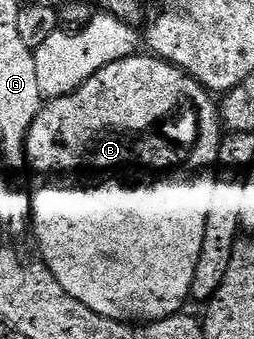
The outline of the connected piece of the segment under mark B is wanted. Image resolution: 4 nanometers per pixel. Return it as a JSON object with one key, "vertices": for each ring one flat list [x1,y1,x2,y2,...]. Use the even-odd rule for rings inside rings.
{"vertices":[[137,53,126,57,122,61,114,61,110,65,106,65,101,69,101,71,96,71,94,77,87,79,84,84,80,86,76,91,71,91,69,95,63,95,57,99,47,100,43,104,41,111,37,115,37,119,34,120,33,124,30,125,29,135,27,139,27,152,28,152,28,162,27,166,29,168,33,167,40,175,81,175,80,183,68,183,65,187,59,187,56,183,48,183,45,187,40,187,36,192,31,192,30,195,30,204,32,206,32,213,30,216,30,231,34,236,36,235,36,243,40,246,40,255,39,258,42,260,45,267,50,269,50,273,58,281,58,285,62,285,62,289,66,289,66,293,70,293,70,297,74,297,74,301,82,301,82,305,86,305,86,309,94,309,94,313,98,313,102,317,110,317,111,319,116,319,120,323,153,323,159,319,165,319,171,315,177,314,181,310,180,307,184,302,189,302,191,293,192,293,192,282,194,281,194,268,198,265,198,257,202,253,202,237,206,237,206,217,210,217,210,201,214,197,214,189,216,188,217,176,214,174,214,171,211,171,208,167,215,168,217,166,219,157,220,157,220,141,222,138,222,124,220,121,220,112,219,110,215,111,212,115,212,127,204,127,204,133,202,133,202,138,200,139,200,147,194,147,194,149,189,149,187,145,178,145,177,147,172,147,172,139,166,137,166,133,162,133,160,127,148,127,148,129,140,129,140,131,126,131,126,127,144,127,148,125,150,121,154,121,156,117,160,117,164,111,168,111,168,108,172,107,172,103,168,103,170,95,164,95,164,71,172,71,172,79,180,79,180,87,201,87,200,82,197,79,192,78,187,71,183,73,178,73,178,67,170,69,170,61,167,58,155,59,152,55,143,55,143,53]]}

